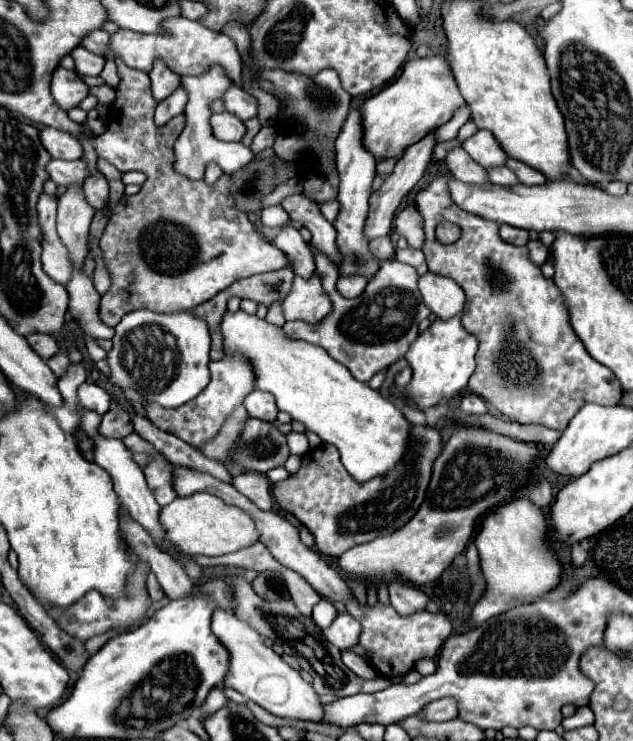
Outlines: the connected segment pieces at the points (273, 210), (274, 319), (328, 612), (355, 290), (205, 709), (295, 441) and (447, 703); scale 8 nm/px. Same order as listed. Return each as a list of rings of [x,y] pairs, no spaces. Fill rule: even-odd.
[[[274,205],[261,210],[261,221],[265,226],[276,227],[288,223],[290,218],[281,205]]]
[[[274,302],[268,306],[268,314],[266,314],[266,320],[270,324],[276,324],[276,326],[282,326],[286,320],[282,316],[282,302]]]
[[[320,600],[320,604],[314,608],[314,612],[312,612],[312,618],[314,618],[314,622],[324,630],[324,628],[328,628],[330,624],[332,624],[332,620],[334,620],[334,616],[336,616],[338,612],[336,612],[336,608],[330,604],[330,602],[326,602],[326,600]]]
[[[354,274],[354,276],[340,276],[338,278],[338,292],[346,298],[356,298],[364,292],[368,284],[368,278],[366,276],[360,276],[360,274]]]
[[[216,690],[210,692],[206,702],[204,702],[204,706],[202,706],[202,718],[212,714],[212,712],[216,712],[216,710],[220,710],[226,702],[228,702],[228,698],[224,696],[224,692],[216,692]]]
[[[290,432],[288,436],[288,448],[290,448],[290,454],[296,454],[296,456],[304,456],[308,450],[310,450],[310,444],[308,444],[308,438],[304,434],[298,434],[298,432]]]
[[[434,700],[420,710],[420,718],[428,722],[446,722],[456,716],[458,712],[454,712],[454,700]]]

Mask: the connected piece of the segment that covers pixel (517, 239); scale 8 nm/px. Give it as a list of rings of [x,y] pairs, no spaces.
[[[502,224],[502,226],[500,226],[500,238],[506,240],[508,244],[524,246],[524,244],[528,242],[528,232],[522,230],[522,228],[514,228],[514,226],[506,226],[506,224]]]

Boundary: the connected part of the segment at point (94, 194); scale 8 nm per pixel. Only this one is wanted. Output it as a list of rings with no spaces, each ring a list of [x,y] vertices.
[[[94,176],[94,180],[86,180],[84,196],[92,208],[104,208],[108,202],[108,182],[104,176]]]

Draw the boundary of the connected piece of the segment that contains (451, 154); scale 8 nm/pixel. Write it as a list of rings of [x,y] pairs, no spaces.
[[[462,146],[448,150],[444,162],[446,162],[446,168],[450,170],[450,174],[462,182],[470,182],[470,184],[488,182],[486,170],[480,164],[476,164],[474,160],[470,160],[470,154]]]

